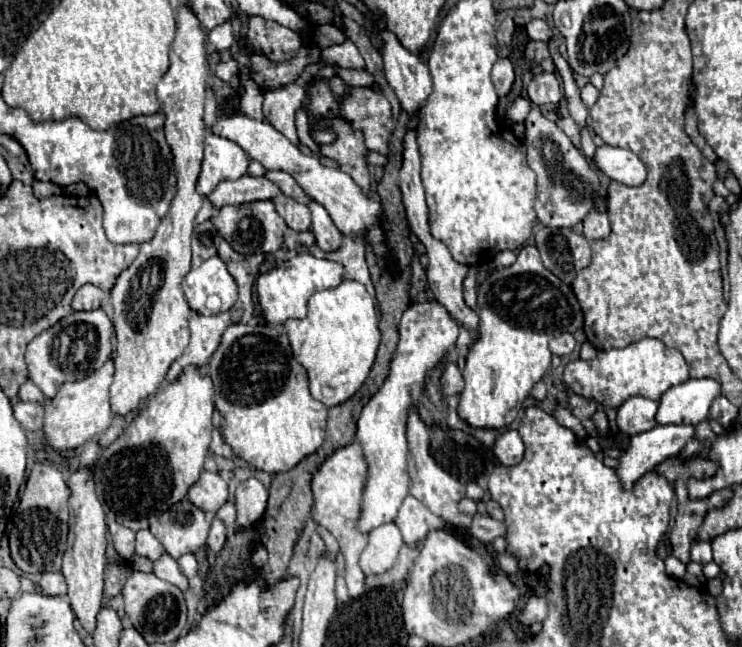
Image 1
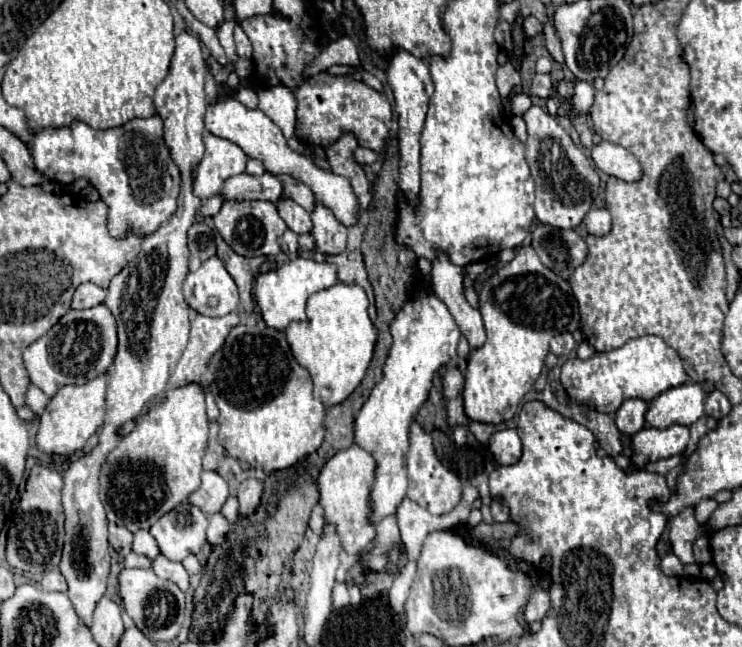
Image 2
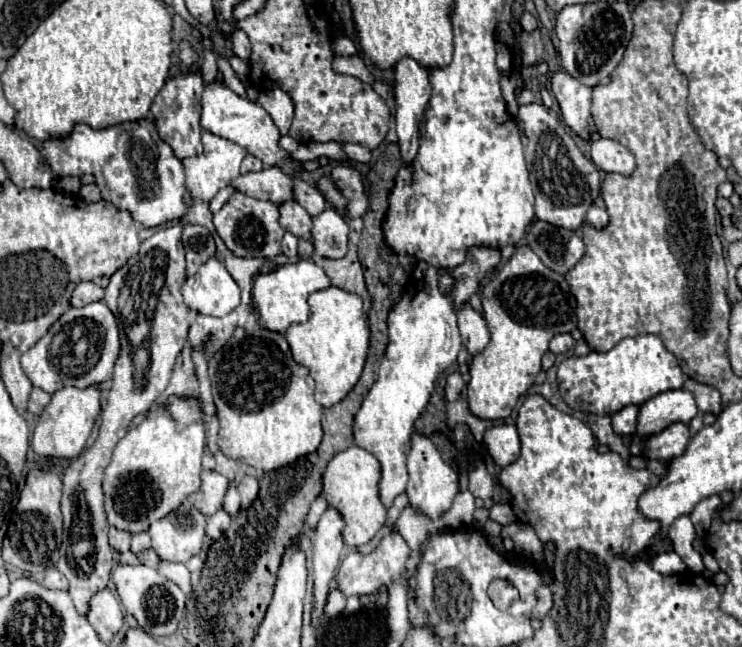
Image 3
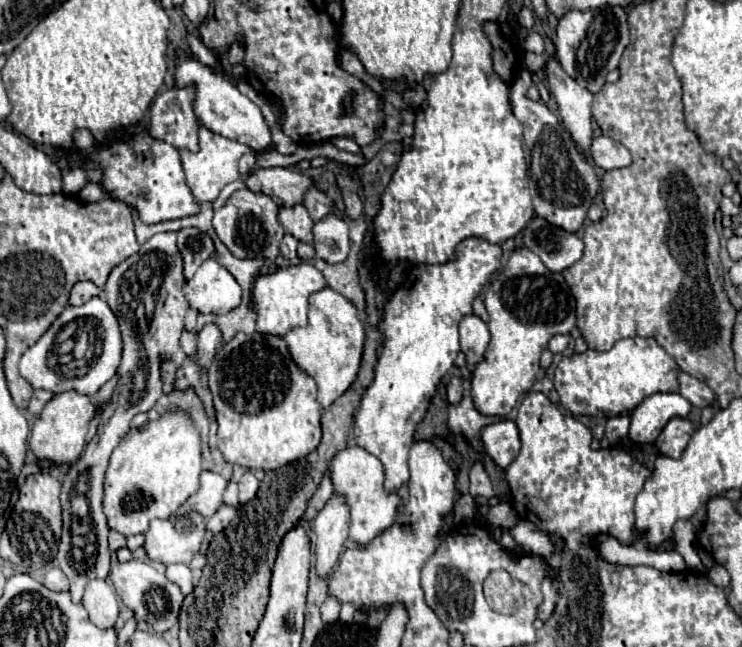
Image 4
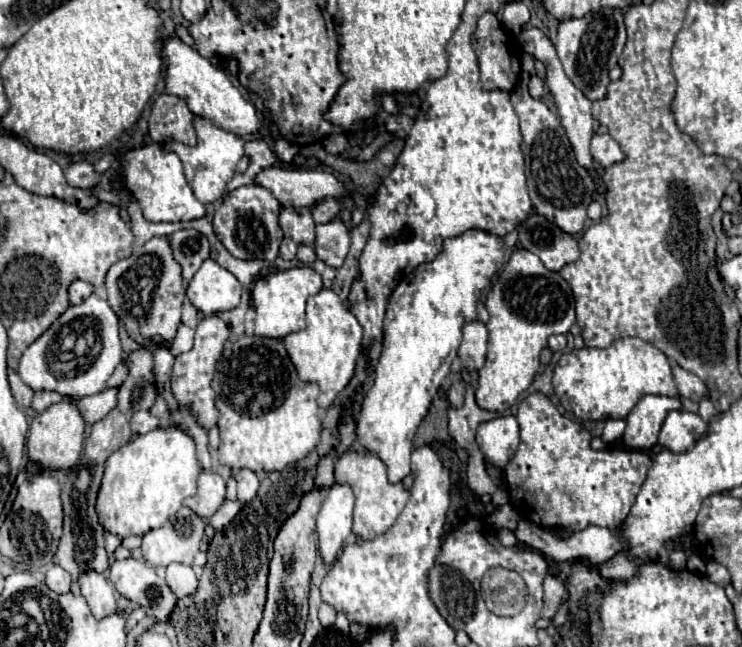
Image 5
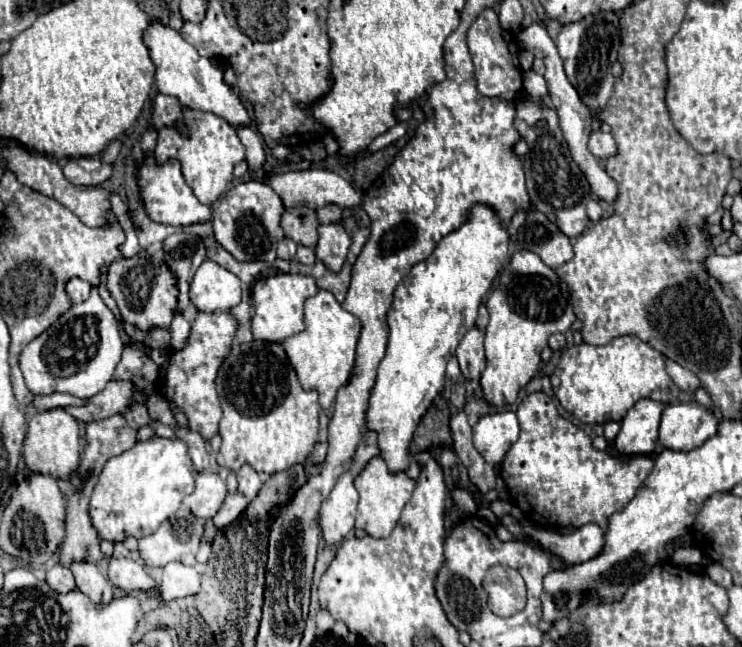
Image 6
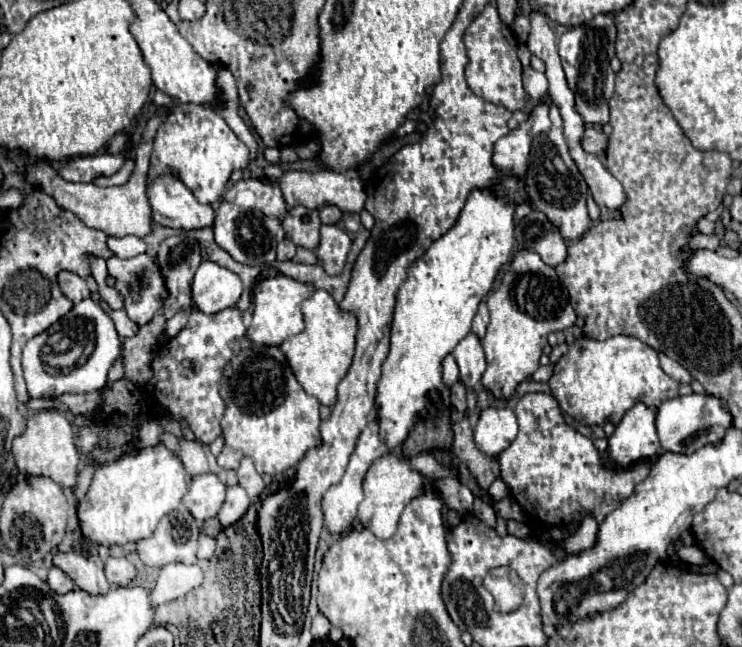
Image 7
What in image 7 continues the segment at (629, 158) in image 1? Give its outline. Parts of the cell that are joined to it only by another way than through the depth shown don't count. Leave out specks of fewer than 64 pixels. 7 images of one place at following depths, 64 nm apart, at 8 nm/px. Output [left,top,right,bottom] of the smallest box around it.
[582,128,608,154]

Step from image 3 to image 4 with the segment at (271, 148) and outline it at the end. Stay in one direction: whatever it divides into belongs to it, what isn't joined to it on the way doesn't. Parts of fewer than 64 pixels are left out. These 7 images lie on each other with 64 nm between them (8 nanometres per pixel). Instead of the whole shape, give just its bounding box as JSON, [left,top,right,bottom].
[176,54,272,154]

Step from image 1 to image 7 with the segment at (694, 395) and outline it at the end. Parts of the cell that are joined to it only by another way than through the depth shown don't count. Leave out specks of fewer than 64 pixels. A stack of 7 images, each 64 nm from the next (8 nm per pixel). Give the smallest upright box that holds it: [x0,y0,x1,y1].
[608,402,658,466]

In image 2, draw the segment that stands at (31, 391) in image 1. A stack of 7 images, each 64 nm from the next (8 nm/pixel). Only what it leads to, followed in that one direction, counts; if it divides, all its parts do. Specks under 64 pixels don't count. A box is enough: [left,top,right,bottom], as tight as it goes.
[26,384,50,414]

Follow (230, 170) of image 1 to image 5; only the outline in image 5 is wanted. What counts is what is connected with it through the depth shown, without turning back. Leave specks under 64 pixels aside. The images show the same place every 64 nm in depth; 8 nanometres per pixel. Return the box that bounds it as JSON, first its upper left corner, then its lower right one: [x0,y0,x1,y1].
[166,116,244,204]

